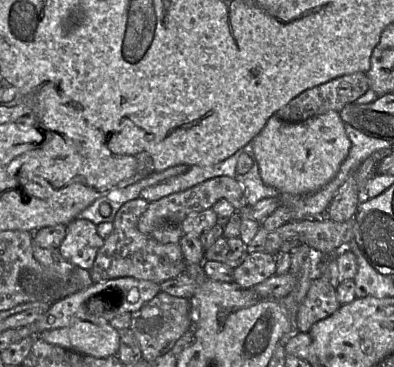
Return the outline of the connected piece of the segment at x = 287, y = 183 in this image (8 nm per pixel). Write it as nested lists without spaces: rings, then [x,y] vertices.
[[[327,111],[300,122],[288,122],[272,115],[252,142],[262,181],[292,195],[311,194],[326,186],[338,173],[351,147],[337,111]]]

